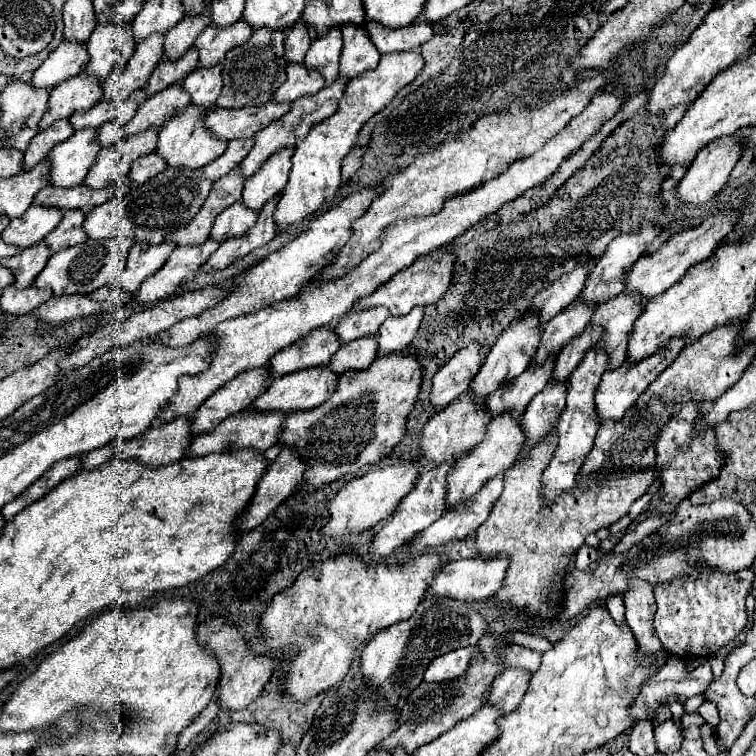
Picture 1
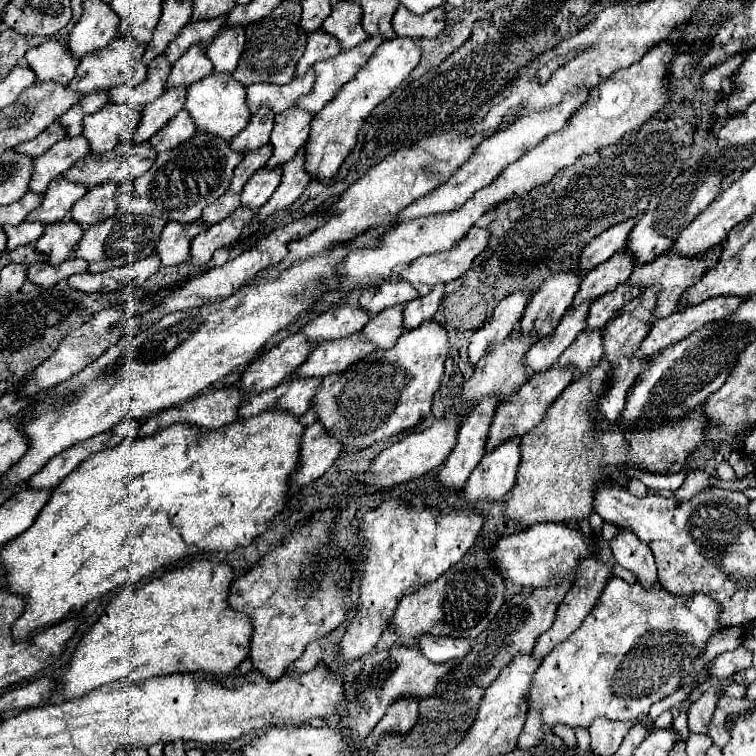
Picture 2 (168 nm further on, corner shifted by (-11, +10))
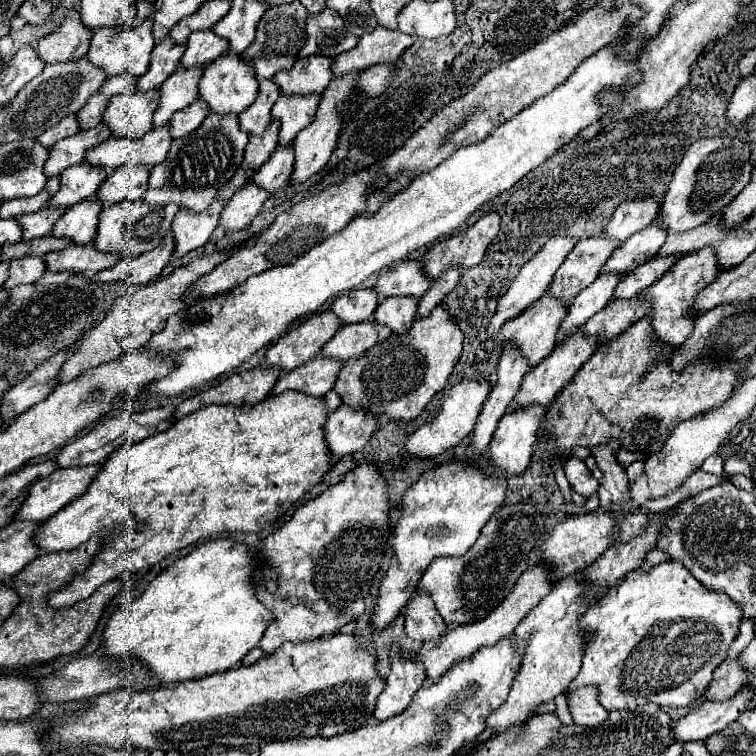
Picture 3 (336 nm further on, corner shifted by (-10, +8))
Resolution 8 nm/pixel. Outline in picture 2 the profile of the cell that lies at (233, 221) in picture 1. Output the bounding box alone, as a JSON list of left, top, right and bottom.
[241,167,281,209]

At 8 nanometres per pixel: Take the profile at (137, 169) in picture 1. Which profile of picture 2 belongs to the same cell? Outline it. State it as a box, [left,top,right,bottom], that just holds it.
[151,109,195,151]

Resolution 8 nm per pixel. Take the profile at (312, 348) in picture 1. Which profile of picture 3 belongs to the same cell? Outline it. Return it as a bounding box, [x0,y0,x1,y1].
[330,289,378,325]

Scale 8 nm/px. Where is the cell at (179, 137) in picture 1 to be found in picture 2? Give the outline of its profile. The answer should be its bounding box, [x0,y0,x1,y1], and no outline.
[185,73,249,139]

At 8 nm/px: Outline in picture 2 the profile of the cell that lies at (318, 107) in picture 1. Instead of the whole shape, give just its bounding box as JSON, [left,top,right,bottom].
[295,37,383,113]

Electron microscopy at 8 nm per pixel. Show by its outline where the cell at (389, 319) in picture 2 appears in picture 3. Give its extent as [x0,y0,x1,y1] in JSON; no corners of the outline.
[374,297,418,335]

